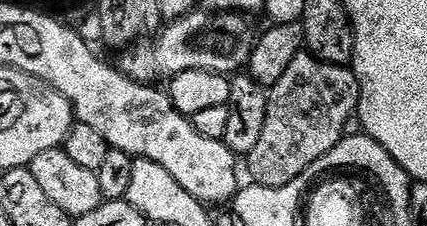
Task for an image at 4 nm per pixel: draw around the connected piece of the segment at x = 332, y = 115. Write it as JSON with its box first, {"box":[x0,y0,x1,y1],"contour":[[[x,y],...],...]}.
{"box":[248,52,358,189],"contour":[[[303,52],[288,64],[284,76],[276,80],[276,84],[269,87],[270,99],[266,105],[266,119],[264,132],[260,132],[260,140],[256,140],[256,148],[252,148],[248,155],[250,161],[250,174],[253,185],[267,186],[280,189],[284,184],[292,184],[300,172],[312,168],[320,156],[328,156],[336,144],[347,137],[346,125],[350,117],[355,117],[358,109],[358,81],[350,66],[337,66],[328,64],[324,60],[314,57],[309,52]]]}

